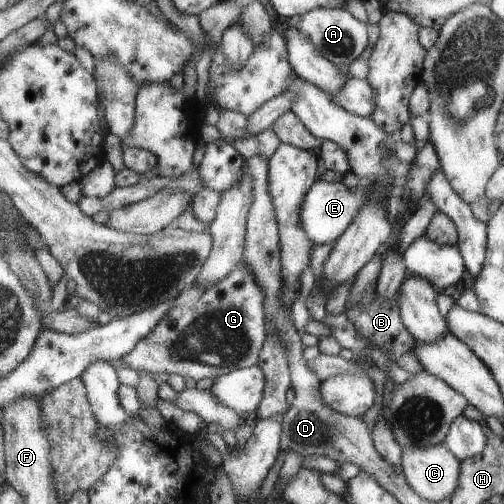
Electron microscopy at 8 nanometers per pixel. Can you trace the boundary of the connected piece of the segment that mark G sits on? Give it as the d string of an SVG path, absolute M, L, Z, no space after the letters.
M242 262L215 287L188 287L177 297L174 308L158 328L143 338L118 364L136 372L177 374L196 382L209 377L214 380L259 365L267 338L265 300L252 269Z

